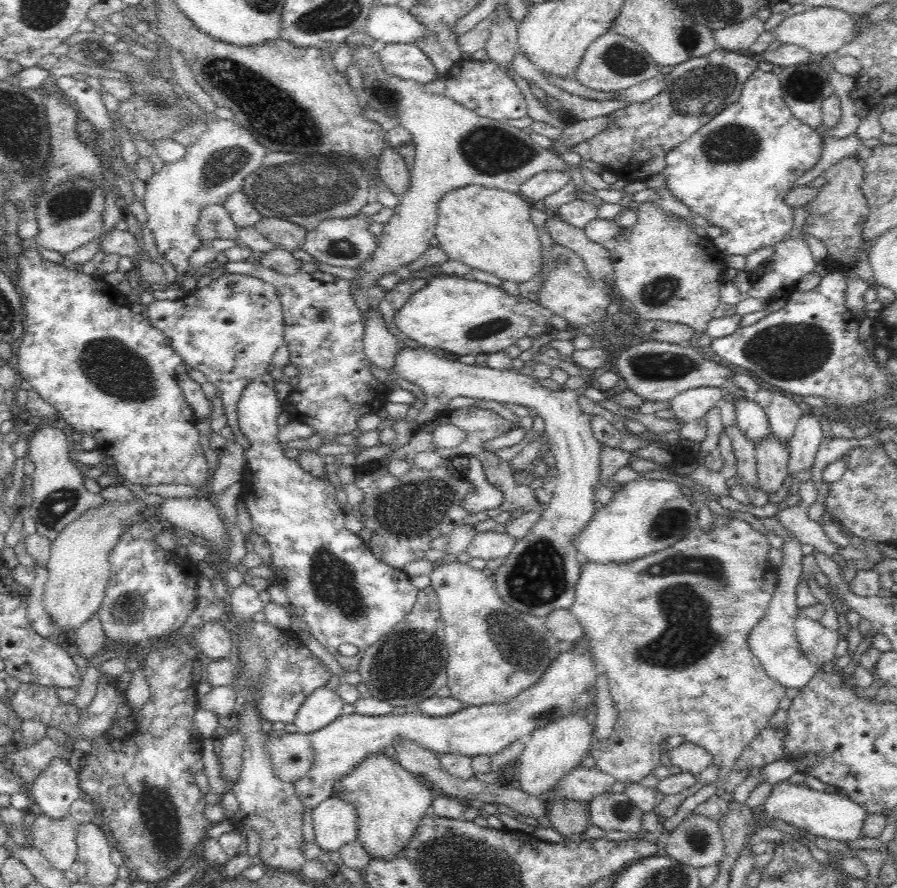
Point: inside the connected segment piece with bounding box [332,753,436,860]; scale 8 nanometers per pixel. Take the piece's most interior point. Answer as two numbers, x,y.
389,801

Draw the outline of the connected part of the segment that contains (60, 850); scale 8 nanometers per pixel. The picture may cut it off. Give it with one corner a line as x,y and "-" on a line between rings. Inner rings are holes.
43,812
30,818
28,835
32,846
36,847
56,870
66,872
74,861
78,860
79,824
70,818
70,812
60,818
46,816

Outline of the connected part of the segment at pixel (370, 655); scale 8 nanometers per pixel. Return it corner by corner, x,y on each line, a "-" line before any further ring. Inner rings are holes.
431,586
420,589
412,611
388,635
368,648
360,660
357,672
361,682
370,689
371,696
393,707
404,708
436,697
436,692
448,684
446,664
450,656
444,628
434,589

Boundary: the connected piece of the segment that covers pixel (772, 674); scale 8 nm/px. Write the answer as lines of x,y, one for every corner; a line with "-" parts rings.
796,538
791,541
783,541
782,556
783,561
781,567
777,569
776,588
769,602
769,608
766,615
759,620
759,624
756,624
756,627
750,632
747,646
771,680
786,689
802,689
808,686
818,669
799,650
795,632
795,620
800,616
797,602
798,580
802,576
802,558
804,558
800,542

